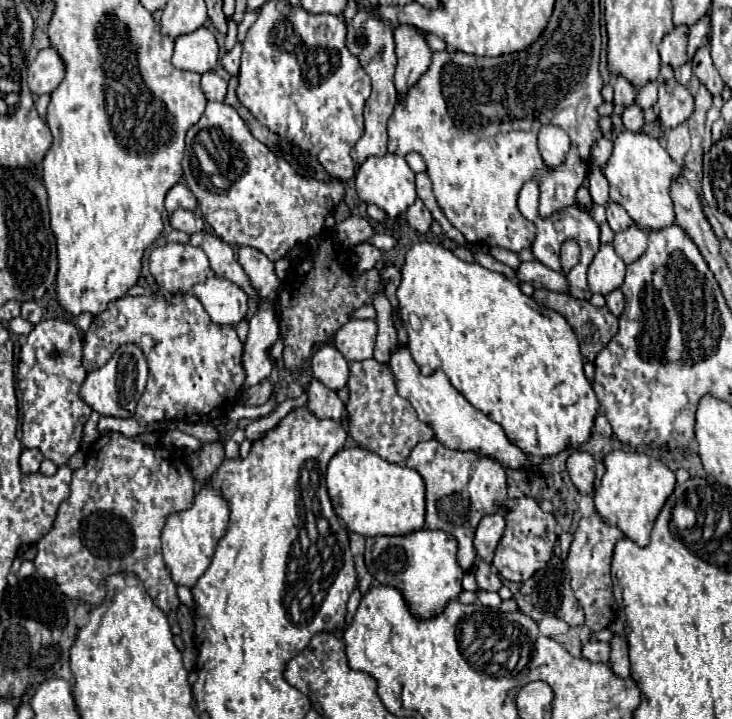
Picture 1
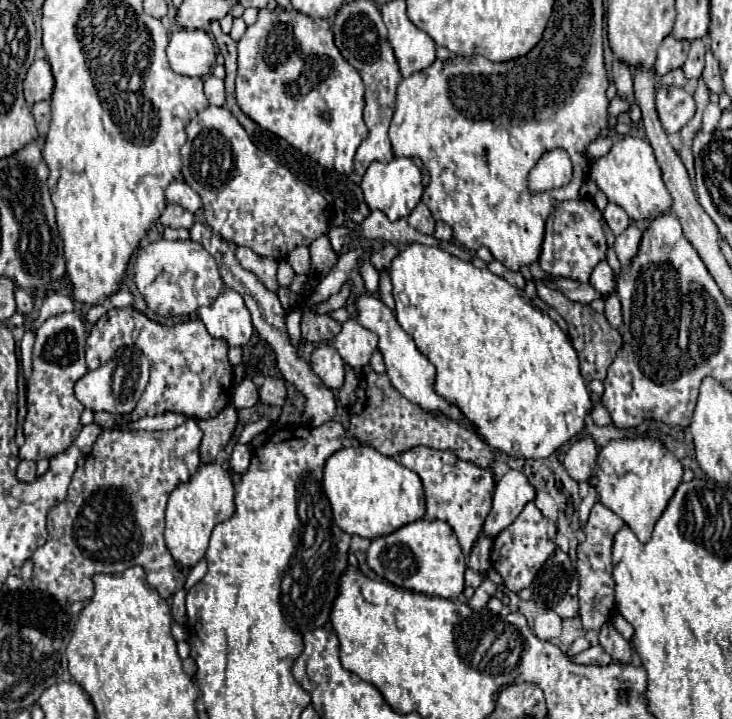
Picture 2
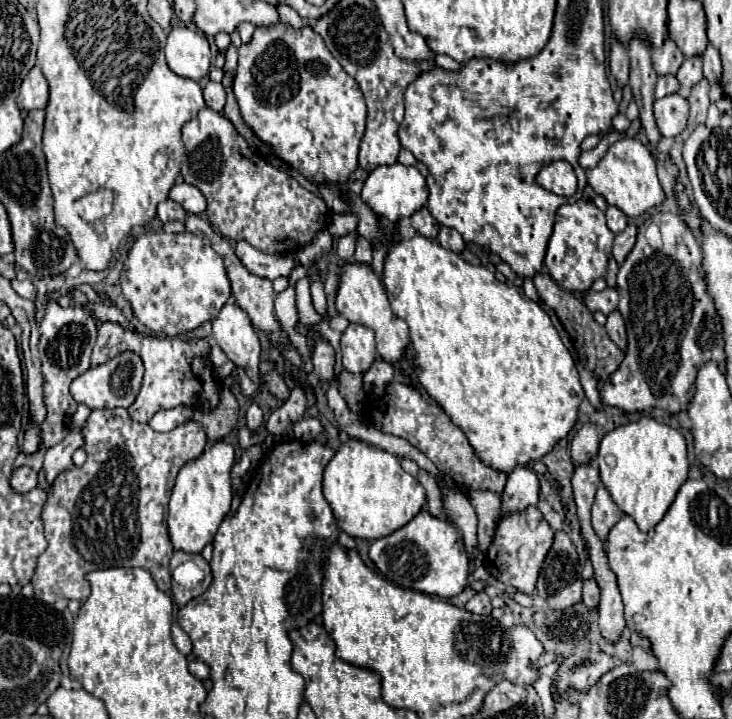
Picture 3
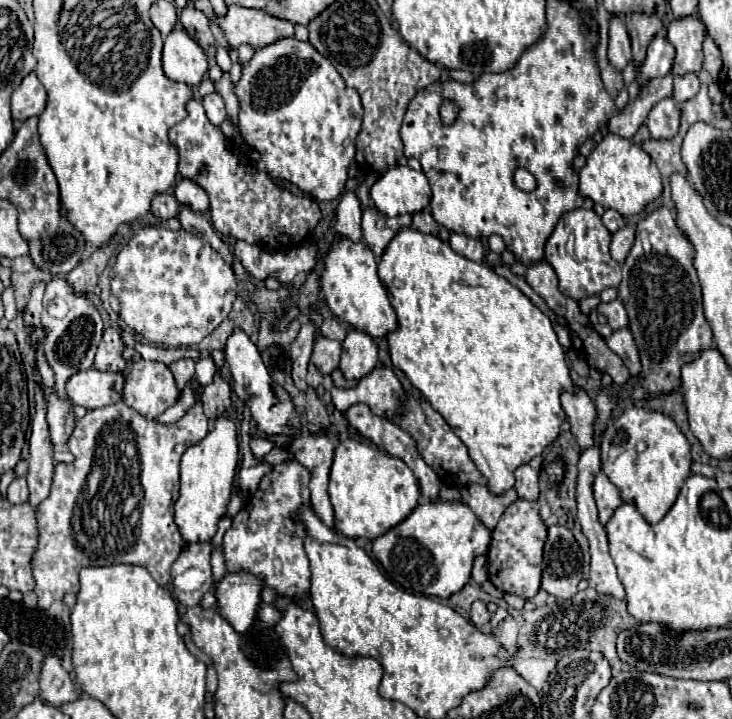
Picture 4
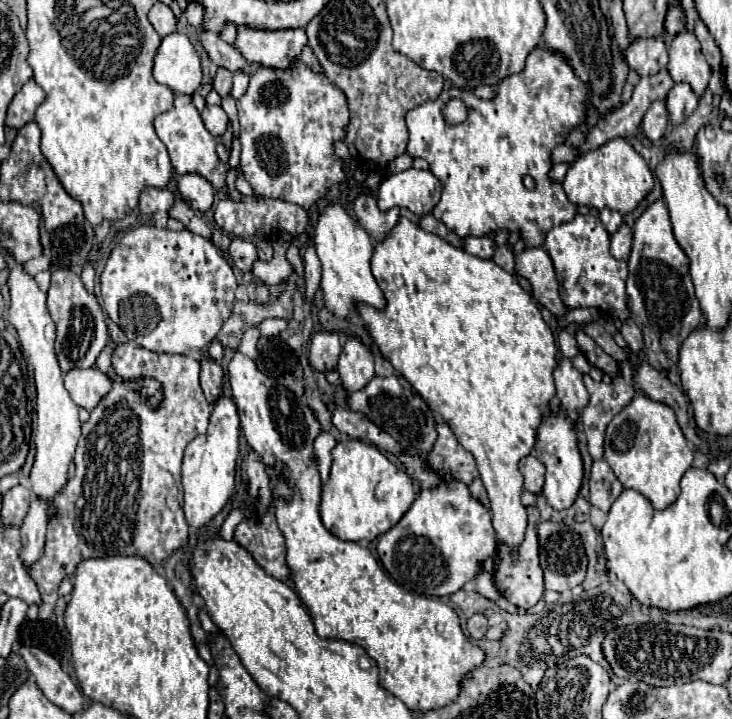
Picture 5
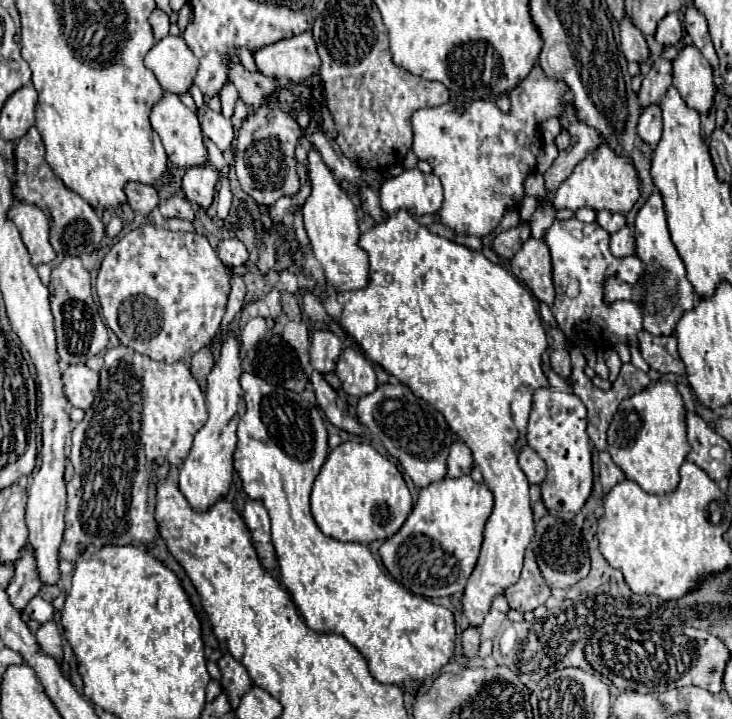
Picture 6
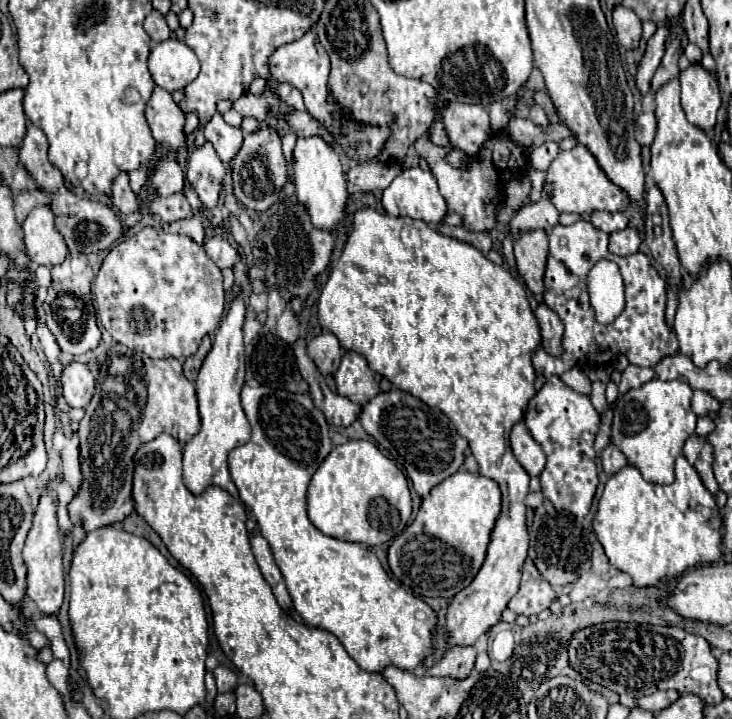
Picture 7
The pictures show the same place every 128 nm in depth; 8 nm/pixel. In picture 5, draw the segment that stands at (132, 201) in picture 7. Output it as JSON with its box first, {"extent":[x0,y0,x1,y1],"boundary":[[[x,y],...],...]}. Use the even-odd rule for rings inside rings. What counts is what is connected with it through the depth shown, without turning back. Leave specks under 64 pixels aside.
{"extent":[140,188,176,214],"boundary":[[[146,188],[140,196],[140,212],[144,214],[154,214],[154,212],[166,212],[174,206],[176,194],[166,190],[166,188]]]}

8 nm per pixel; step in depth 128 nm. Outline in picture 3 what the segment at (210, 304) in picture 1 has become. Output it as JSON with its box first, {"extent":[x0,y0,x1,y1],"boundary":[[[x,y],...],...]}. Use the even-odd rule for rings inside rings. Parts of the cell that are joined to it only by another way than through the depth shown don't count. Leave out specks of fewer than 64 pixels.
{"extent":[212,302,262,384],"boundary":[[[226,302],[216,318],[212,318],[212,338],[214,342],[228,354],[228,358],[246,370],[248,378],[254,384],[262,384],[258,376],[260,362],[260,340],[248,318],[248,314],[236,306]]]}

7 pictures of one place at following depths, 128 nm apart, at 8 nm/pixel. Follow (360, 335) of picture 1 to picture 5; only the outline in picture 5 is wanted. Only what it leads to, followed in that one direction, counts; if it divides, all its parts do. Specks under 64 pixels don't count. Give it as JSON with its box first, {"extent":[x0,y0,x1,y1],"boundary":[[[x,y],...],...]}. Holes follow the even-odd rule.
{"extent":[336,338,374,392],"boundary":[[[348,338],[344,350],[340,354],[340,362],[336,366],[342,384],[348,392],[356,392],[368,384],[374,376],[374,356],[368,346],[364,346],[358,338]]]}

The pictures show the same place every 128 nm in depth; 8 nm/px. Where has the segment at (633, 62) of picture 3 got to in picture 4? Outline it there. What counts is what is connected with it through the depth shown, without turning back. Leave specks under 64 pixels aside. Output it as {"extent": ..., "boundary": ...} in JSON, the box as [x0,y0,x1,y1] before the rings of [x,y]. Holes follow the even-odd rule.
{"extent":[624,14,662,66],"boundary":[[[628,14],[624,18],[630,42],[632,42],[632,62],[640,66],[646,58],[646,46],[652,42],[654,34],[662,28],[658,14]]]}

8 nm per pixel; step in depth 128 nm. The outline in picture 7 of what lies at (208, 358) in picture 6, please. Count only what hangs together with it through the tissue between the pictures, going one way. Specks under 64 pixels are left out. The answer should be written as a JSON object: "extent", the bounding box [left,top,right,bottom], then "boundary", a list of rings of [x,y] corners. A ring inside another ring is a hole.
{"extent":[184,336,212,382],"boundary":[[[206,336],[206,338],[202,340],[202,344],[200,344],[198,352],[196,352],[194,356],[188,356],[188,358],[184,360],[184,376],[186,376],[190,382],[194,382],[194,380],[196,380],[198,370],[200,370],[202,362],[204,362],[206,354],[210,352],[210,348],[212,348],[212,342],[210,342],[210,338]]]}

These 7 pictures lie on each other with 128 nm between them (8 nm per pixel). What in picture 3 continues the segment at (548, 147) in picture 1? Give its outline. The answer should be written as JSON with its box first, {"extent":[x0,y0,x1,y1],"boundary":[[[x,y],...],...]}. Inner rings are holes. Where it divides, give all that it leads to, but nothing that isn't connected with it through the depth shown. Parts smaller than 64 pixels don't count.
{"extent":[536,160,614,292],"boundary":[[[556,160],[544,166],[536,174],[536,182],[560,196],[572,196],[576,192],[576,174],[566,160]],[[576,200],[574,204],[564,204],[556,212],[554,230],[546,250],[546,270],[548,274],[570,292],[586,292],[592,282],[600,276],[606,276],[608,252],[612,250],[614,234],[608,230],[604,212],[600,212],[594,202]]]}

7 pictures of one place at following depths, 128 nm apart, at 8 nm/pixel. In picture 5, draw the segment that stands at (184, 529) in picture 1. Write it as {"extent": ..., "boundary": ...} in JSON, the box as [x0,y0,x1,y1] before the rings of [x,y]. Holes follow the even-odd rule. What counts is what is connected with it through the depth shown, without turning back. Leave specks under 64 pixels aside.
{"extent":[182,396,238,528],"boundary":[[[220,396],[214,404],[210,426],[206,434],[196,436],[184,452],[182,488],[184,488],[184,516],[192,528],[204,528],[226,506],[234,490],[236,458],[238,458],[238,410],[232,398]]]}

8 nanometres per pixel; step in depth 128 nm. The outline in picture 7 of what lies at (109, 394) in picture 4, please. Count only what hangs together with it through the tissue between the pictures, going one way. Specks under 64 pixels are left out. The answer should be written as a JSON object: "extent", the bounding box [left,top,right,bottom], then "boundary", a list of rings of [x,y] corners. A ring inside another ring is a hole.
{"extent":[62,362,96,408],"boundary":[[[72,362],[66,366],[62,384],[64,384],[64,398],[72,408],[86,408],[96,388],[94,376],[80,362]]]}

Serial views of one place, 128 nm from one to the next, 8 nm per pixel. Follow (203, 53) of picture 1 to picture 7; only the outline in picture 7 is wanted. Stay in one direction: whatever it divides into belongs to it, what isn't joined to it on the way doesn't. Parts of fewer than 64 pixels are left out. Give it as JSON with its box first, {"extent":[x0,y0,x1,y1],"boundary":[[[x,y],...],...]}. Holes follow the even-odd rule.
{"extent":[148,38,200,92],"boundary":[[[170,38],[152,46],[148,68],[156,86],[174,92],[184,90],[186,84],[198,76],[200,62],[192,48],[176,38]]]}

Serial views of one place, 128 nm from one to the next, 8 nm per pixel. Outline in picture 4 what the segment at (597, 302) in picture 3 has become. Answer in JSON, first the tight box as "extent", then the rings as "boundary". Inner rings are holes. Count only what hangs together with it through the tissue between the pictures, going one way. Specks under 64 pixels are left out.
{"extent":[596,298,628,330],"boundary":[[[616,298],[612,302],[600,302],[596,310],[598,310],[598,314],[602,314],[602,316],[608,318],[608,326],[612,330],[628,326],[628,316],[626,316],[626,310],[624,310],[620,298]]]}

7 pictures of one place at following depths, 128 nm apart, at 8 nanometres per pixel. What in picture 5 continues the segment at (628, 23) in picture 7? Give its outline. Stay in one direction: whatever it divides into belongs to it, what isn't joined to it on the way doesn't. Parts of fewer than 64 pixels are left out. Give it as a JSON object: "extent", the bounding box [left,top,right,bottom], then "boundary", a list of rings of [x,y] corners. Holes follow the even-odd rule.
{"extent":[624,38,668,76],"boundary":[[[642,38],[630,42],[624,52],[624,58],[632,70],[640,76],[652,76],[666,68],[668,50],[662,38]]]}

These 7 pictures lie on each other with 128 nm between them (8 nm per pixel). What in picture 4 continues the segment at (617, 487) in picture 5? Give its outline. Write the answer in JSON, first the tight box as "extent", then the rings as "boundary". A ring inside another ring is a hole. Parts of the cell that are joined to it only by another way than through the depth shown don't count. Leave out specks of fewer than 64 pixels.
{"extent":[594,472,622,524],"boundary":[[[604,472],[596,474],[594,500],[596,500],[596,506],[598,506],[598,520],[600,520],[600,524],[606,524],[610,520],[610,516],[614,514],[614,510],[622,504],[618,488],[604,476]]]}

